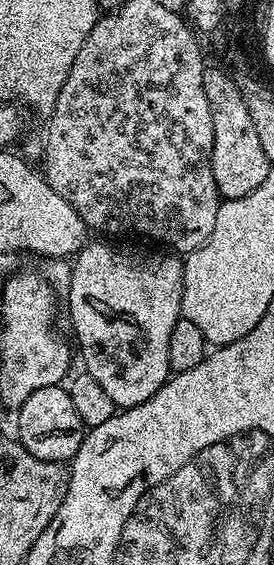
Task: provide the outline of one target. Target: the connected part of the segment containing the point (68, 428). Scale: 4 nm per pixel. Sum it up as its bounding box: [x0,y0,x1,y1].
[16,386,86,464]

